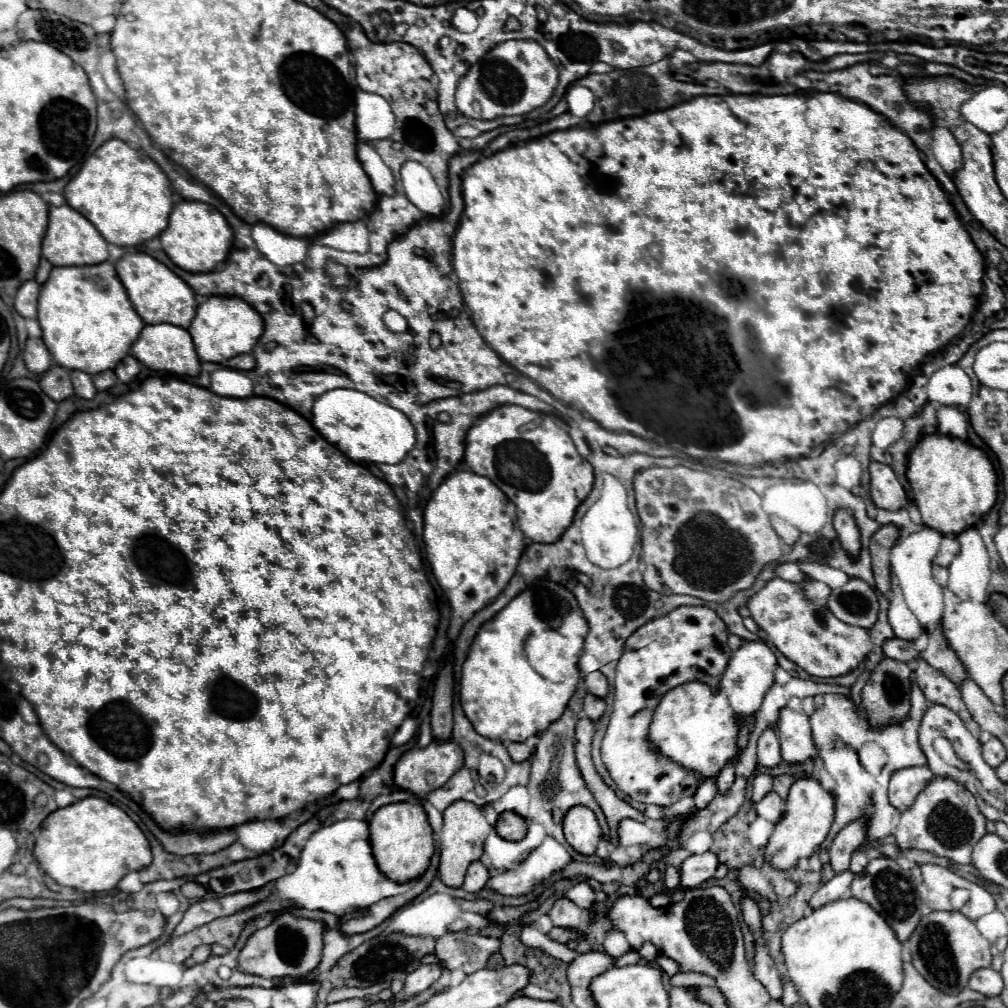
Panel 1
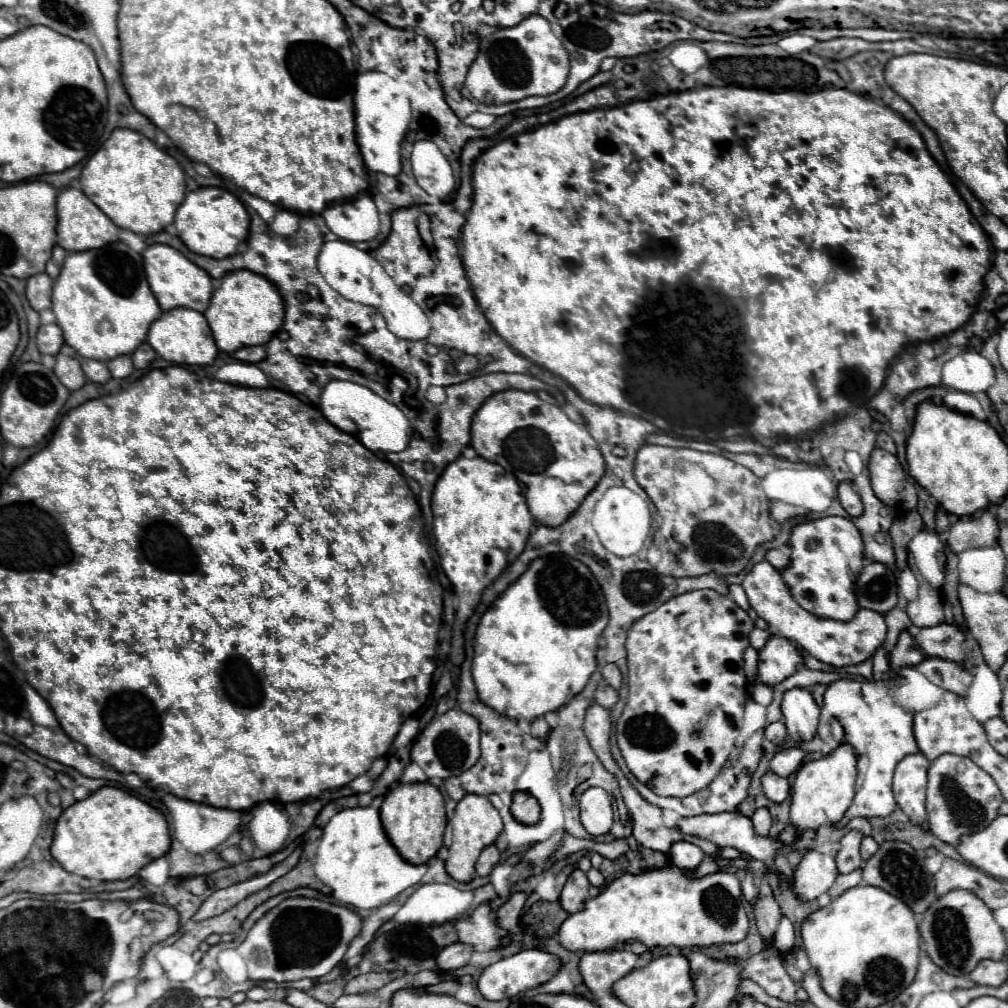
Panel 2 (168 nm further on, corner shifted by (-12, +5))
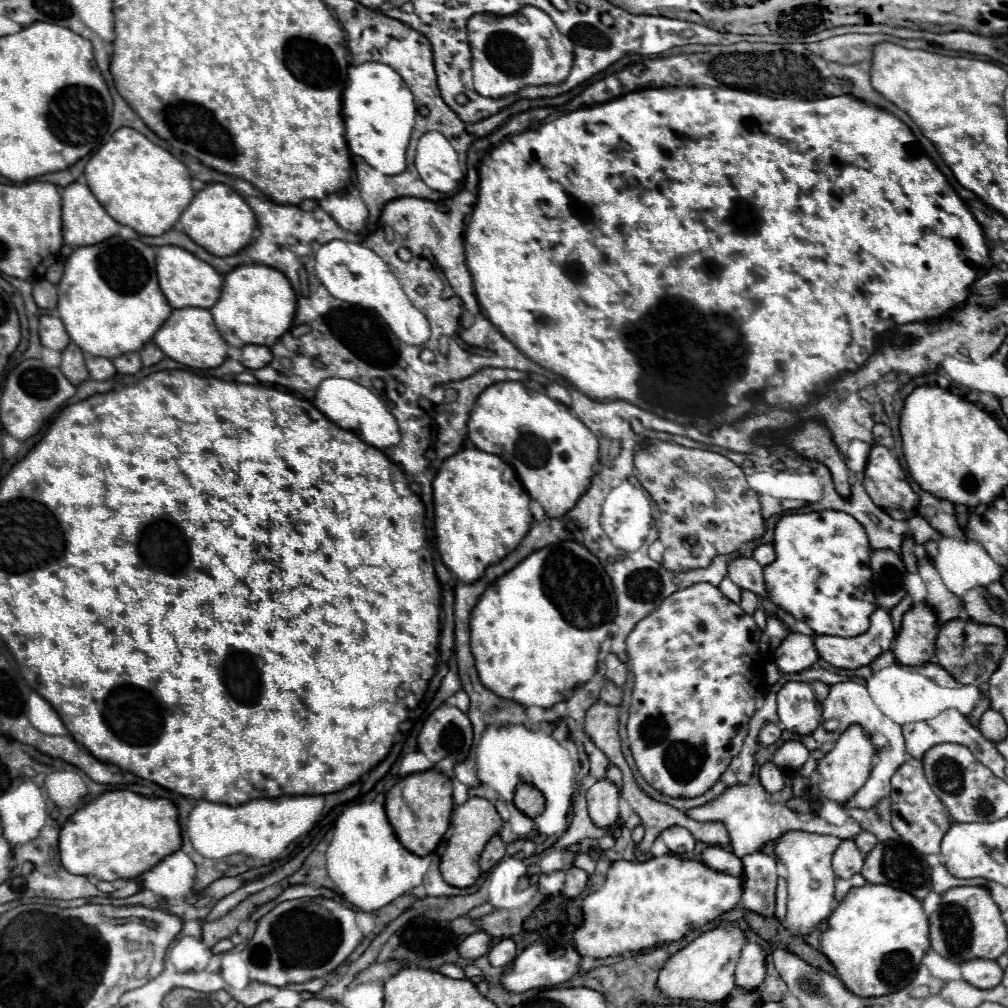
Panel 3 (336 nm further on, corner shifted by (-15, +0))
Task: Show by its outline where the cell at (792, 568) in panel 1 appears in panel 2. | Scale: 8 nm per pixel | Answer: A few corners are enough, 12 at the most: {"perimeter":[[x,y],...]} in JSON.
{"perimeter":[[786,547],[766,553],[766,561],[778,571],[790,565],[790,551]]}

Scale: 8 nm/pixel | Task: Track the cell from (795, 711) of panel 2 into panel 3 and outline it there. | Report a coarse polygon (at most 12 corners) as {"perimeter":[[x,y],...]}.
{"perimeter":[[807,682],[777,692],[785,730],[811,734],[821,706]]}

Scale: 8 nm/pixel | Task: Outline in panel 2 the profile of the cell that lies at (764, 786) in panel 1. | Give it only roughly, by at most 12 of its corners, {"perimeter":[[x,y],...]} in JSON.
{"perimeter":[[796,747],[778,751],[770,769],[780,777],[802,765],[804,753]]}

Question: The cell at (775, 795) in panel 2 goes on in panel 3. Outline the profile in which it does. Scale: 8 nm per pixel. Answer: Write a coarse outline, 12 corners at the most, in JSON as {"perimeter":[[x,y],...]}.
{"perimeter":[[769,760],[759,768],[759,780],[769,794],[783,790],[785,776]]}

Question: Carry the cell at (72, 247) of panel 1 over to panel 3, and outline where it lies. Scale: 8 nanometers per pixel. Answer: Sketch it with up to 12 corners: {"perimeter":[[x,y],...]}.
{"perimeter":[[83,182],[63,190],[63,238],[99,244],[119,232]]}

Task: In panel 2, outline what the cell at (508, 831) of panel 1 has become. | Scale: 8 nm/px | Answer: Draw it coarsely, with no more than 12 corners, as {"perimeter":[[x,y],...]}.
{"perimeter":[[514,793],[512,817],[522,825],[540,819],[540,805],[530,793]]}

